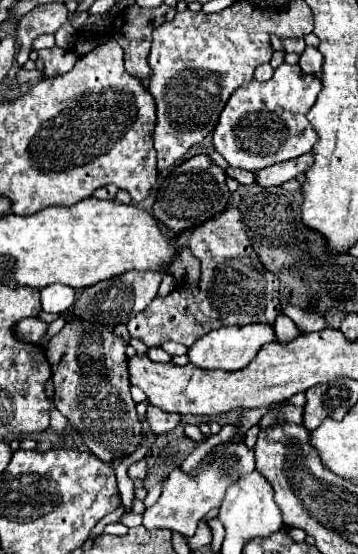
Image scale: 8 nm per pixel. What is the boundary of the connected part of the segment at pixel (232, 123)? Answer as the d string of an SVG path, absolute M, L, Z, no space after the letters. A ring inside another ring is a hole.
M279 65L267 83L249 81L241 85L221 111L213 131L213 145L231 167L259 171L263 167L301 157L313 149L317 135L307 121L307 111L313 107L321 81L313 75L303 75L299 65Z

